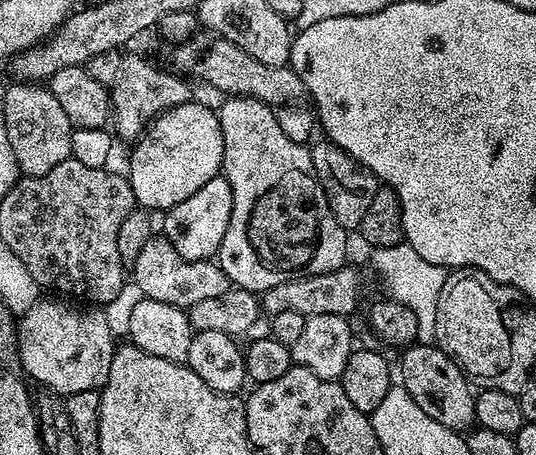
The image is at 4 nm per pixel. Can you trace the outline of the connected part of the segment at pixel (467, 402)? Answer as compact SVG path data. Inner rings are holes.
M432 342L409 344L399 356L398 380L410 398L414 398L434 422L442 422L451 432L467 433L476 424L476 392L463 370Z

